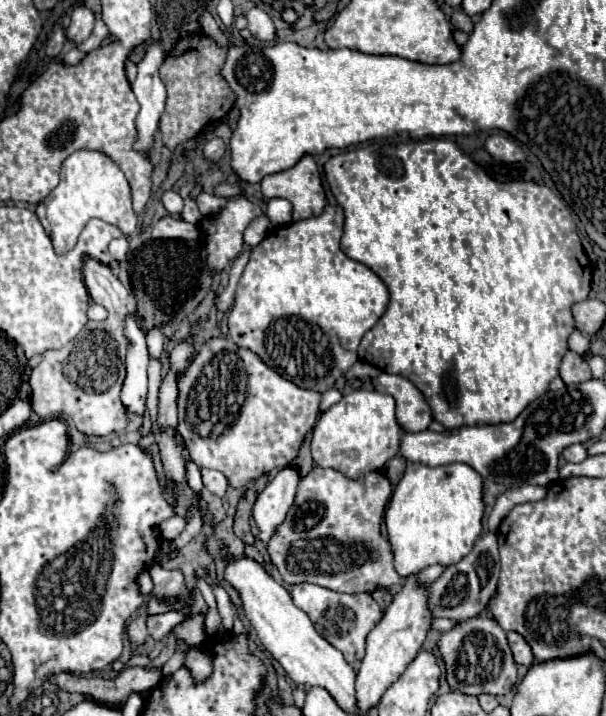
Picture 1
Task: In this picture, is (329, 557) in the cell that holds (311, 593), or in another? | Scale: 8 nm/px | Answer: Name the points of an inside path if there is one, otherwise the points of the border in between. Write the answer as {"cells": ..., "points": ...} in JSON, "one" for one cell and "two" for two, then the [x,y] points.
{"cells":"two","points":[[293,586],[296,584],[312,583],[334,590],[334,592],[374,594]]}

